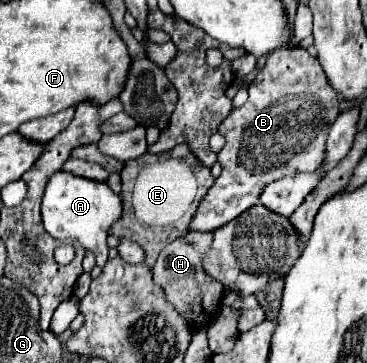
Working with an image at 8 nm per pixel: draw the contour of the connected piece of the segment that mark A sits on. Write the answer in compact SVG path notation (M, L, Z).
M55 172L45 186L41 202L41 220L45 230L57 240L79 242L85 250L91 250L97 258L97 266L103 268L107 262L107 230L121 216L121 198L111 192L105 182L95 182L69 172Z

